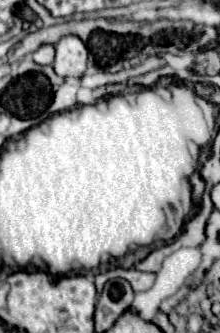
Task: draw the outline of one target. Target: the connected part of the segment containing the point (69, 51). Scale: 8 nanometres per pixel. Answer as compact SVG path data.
M67 35L63 37L57 45L55 45L55 73L61 77L81 77L85 73L87 67L87 57L89 51L85 47L85 43L75 37L75 35Z

